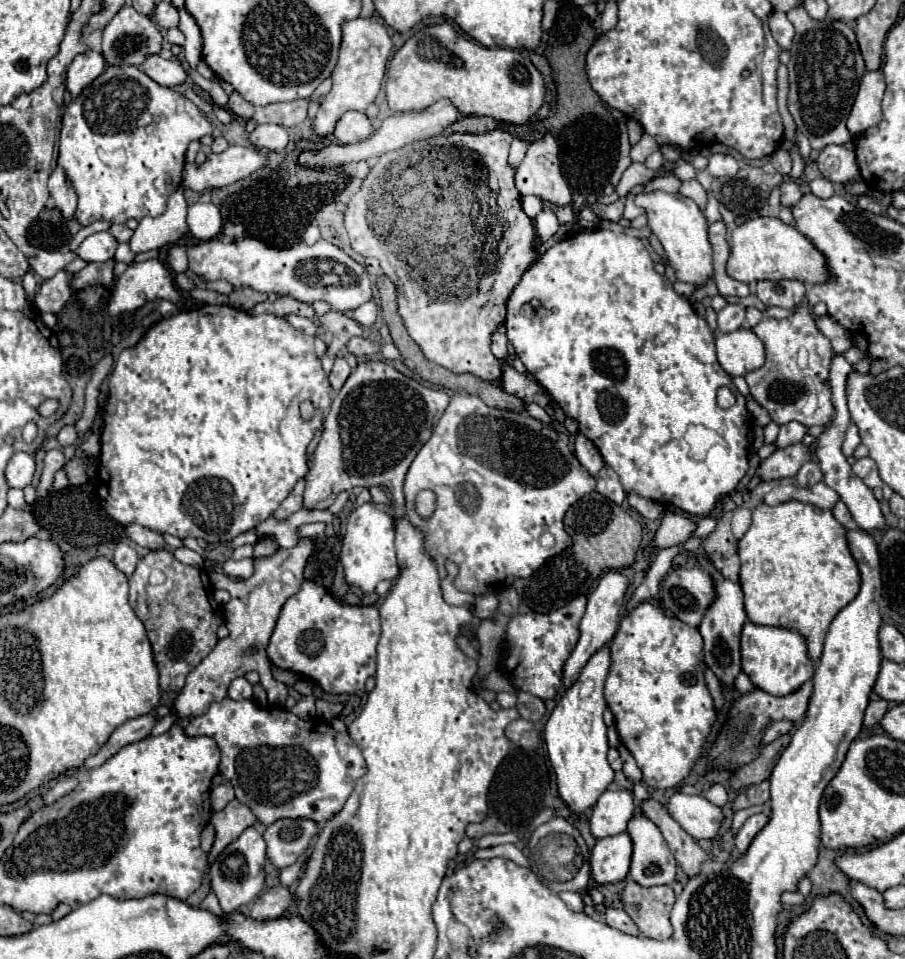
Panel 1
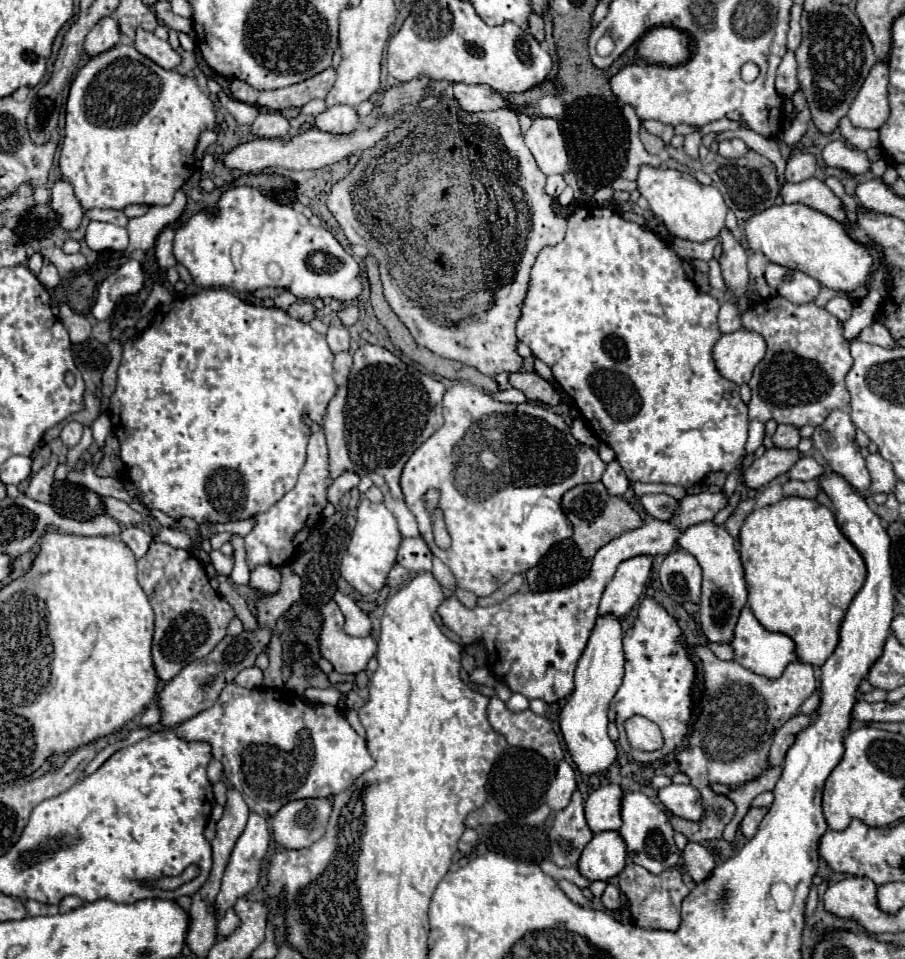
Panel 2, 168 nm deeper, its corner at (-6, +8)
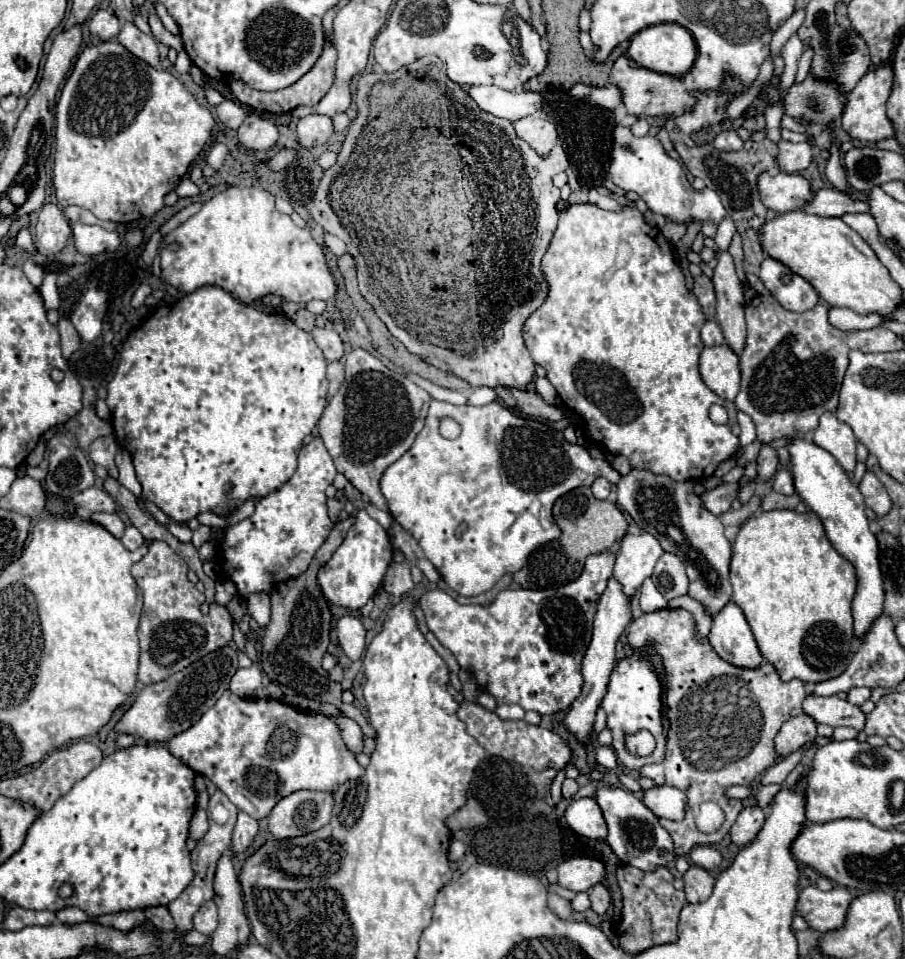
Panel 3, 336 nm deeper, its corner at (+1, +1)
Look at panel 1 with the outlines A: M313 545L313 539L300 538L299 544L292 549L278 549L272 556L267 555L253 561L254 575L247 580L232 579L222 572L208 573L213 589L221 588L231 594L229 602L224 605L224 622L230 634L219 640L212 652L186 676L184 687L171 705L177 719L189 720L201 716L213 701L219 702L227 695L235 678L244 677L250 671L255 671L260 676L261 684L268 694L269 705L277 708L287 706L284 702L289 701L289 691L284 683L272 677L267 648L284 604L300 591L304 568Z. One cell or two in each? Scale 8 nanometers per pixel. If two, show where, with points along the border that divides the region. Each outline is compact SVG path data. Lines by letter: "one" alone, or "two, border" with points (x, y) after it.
A: one

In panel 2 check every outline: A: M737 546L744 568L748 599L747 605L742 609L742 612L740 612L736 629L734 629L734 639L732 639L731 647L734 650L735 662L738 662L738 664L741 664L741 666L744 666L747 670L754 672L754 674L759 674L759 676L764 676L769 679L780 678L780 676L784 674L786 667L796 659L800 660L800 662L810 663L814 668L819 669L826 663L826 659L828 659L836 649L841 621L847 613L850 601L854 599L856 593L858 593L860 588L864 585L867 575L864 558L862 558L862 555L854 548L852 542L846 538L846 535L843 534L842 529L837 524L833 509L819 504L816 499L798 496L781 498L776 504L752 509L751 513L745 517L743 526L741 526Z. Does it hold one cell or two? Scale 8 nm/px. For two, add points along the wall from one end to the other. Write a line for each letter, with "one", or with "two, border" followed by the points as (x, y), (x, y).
A: two, border (747, 604), (755, 618), (762, 625), (771, 631), (782, 631), (793, 641), (797, 658)

